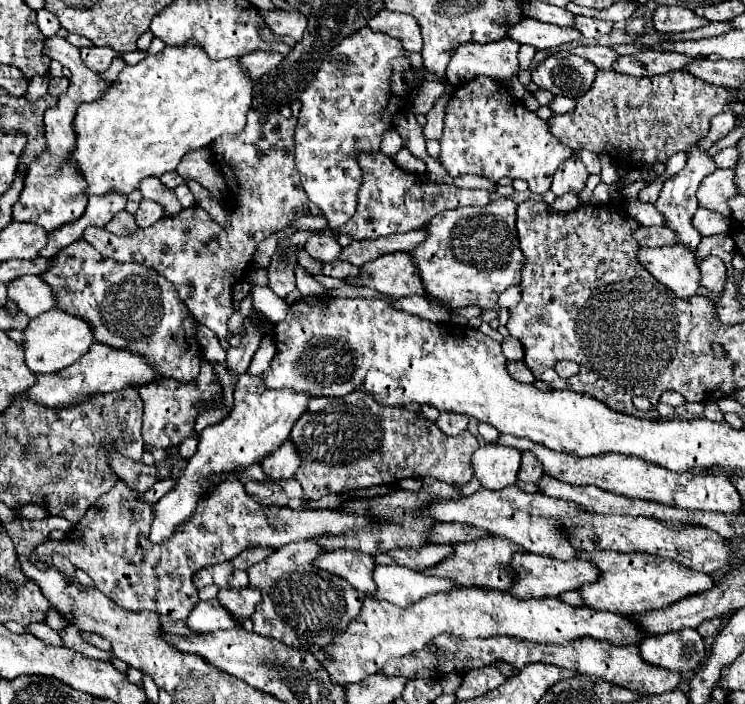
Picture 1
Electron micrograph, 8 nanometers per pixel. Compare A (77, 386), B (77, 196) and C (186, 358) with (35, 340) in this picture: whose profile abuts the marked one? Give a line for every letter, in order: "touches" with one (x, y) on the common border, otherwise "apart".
A: touches (70, 364)
B: apart
C: touches (83, 318)

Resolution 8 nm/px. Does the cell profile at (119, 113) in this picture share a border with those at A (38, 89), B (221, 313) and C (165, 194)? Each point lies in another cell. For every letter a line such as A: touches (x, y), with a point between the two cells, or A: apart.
A: apart
B: touches (234, 133)
C: touches (147, 177)

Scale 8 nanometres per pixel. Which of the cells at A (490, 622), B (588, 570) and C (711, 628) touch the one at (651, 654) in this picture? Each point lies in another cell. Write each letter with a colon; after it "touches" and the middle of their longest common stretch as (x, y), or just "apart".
A: touches (644, 638)
B: apart
C: touches (699, 633)

